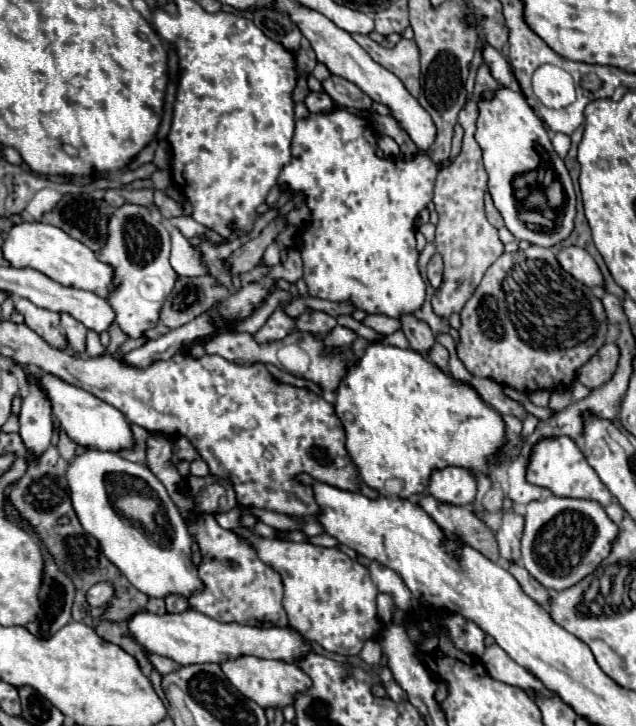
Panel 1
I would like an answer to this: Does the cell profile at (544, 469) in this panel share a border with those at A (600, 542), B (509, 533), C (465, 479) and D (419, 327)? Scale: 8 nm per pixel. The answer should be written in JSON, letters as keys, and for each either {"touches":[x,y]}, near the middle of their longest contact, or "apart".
{"A":{"touches":[581,499]},"B":"apart","C":"apart","D":"apart"}

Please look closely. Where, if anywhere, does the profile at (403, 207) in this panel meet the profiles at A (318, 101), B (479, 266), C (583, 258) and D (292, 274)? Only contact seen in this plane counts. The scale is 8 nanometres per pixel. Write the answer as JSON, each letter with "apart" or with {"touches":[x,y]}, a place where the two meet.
{"A":{"touches":[324,113]},"B":{"touches":[434,185]},"C":"apart","D":{"touches":[302,261]}}

